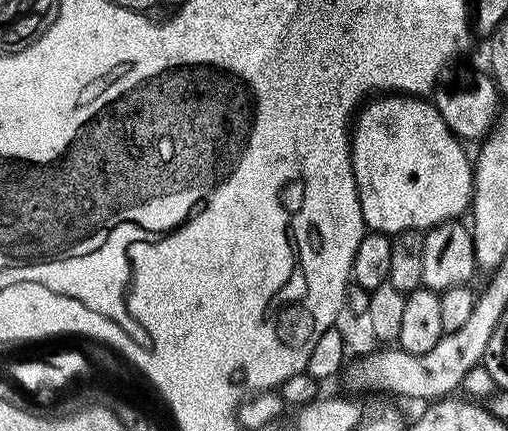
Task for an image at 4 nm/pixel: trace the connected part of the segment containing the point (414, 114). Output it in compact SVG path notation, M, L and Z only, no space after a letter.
M383 93L368 98L354 116L351 173L359 190L362 222L372 231L390 236L399 231L426 232L438 223L458 220L471 206L472 156L445 125L434 102L425 100Z

